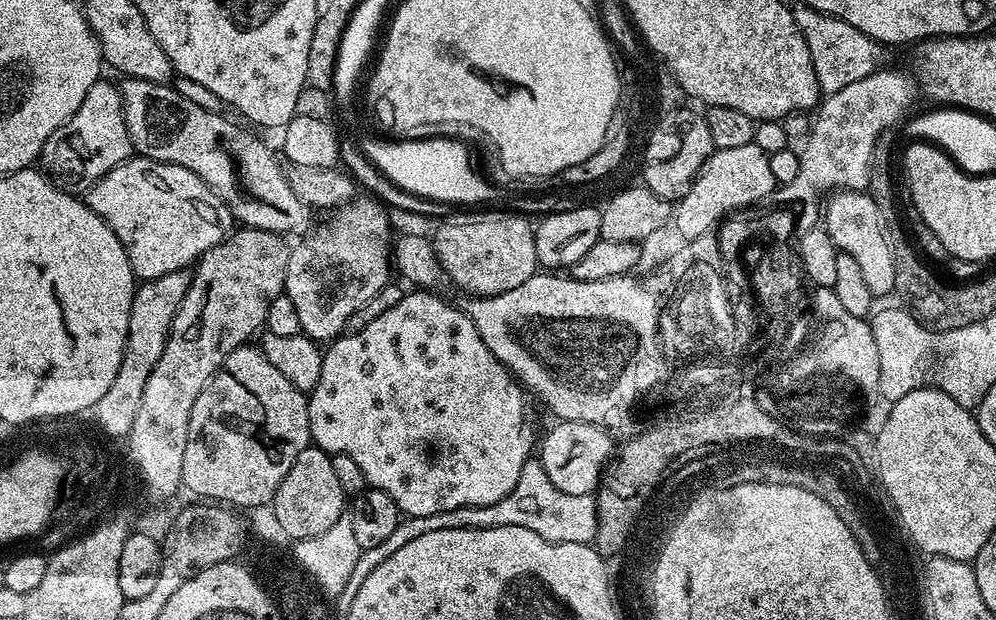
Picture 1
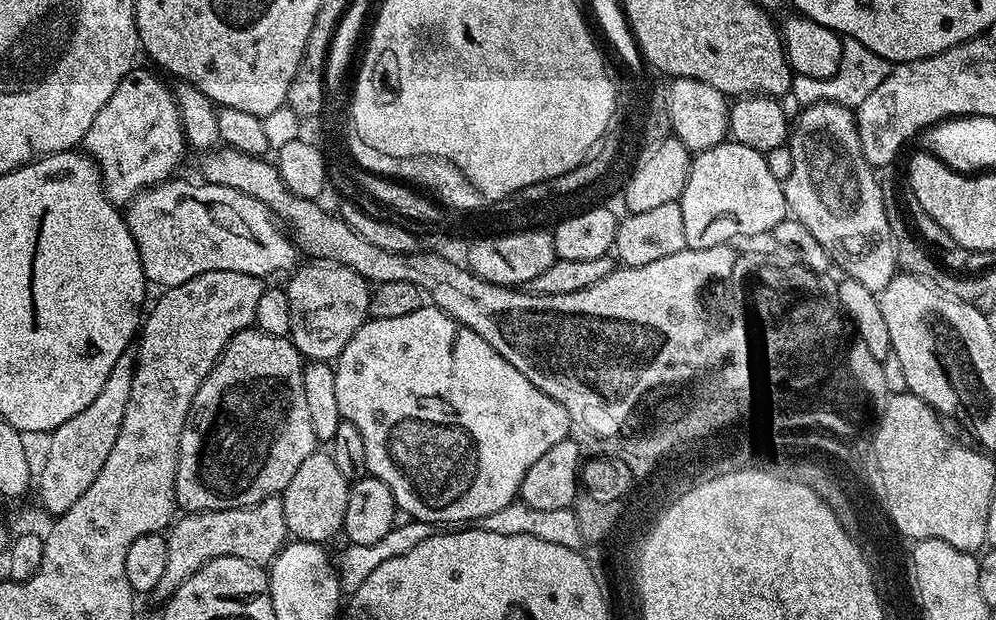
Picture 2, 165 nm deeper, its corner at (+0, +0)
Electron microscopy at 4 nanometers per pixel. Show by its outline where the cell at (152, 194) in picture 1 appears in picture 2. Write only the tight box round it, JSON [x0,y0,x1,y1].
[126,178,298,290]

